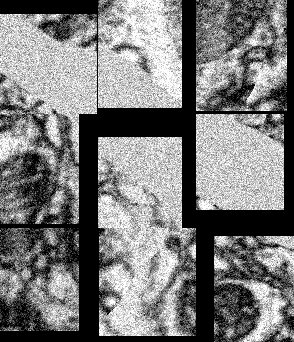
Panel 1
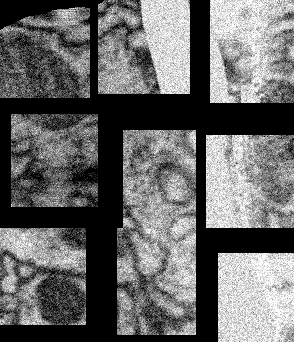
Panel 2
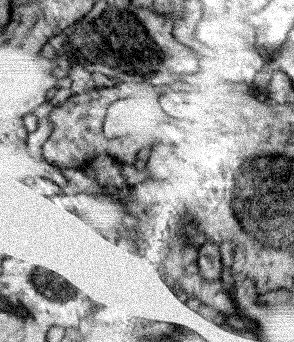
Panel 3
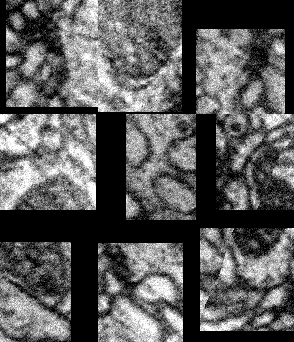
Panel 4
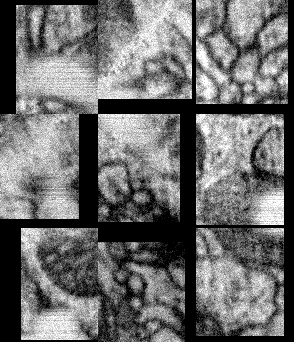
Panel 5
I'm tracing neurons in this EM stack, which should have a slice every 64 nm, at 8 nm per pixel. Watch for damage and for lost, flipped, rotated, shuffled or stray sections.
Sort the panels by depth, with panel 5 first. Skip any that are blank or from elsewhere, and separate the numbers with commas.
5, 4, 1, 3, 2

